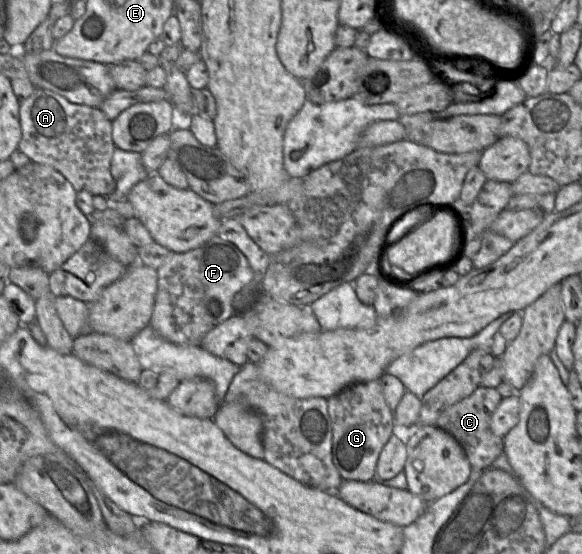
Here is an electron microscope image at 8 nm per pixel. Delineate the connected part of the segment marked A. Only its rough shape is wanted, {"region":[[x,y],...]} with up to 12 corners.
{"region":[[36,89],[18,150],[108,196],[115,145],[97,107]]}

